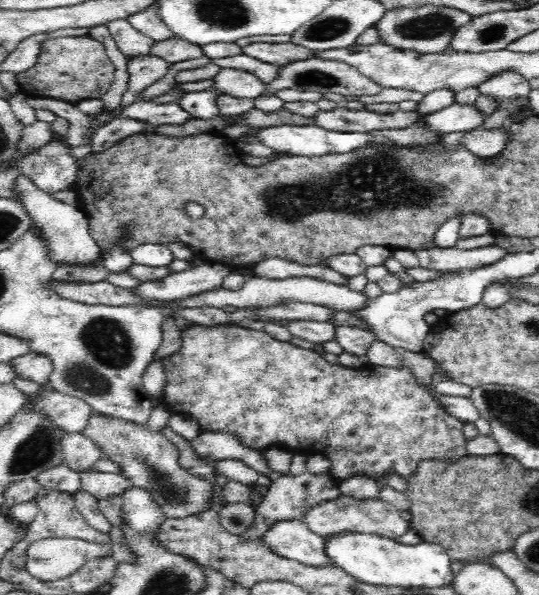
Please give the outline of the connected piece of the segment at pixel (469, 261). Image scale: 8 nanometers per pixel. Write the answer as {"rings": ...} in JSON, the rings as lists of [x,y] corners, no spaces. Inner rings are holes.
{"rings":[[[495,245],[475,247],[475,249],[431,248],[414,251],[420,261],[420,266],[425,269],[435,269],[440,272],[477,269],[483,265],[491,265],[503,259],[508,253],[505,248]]]}

